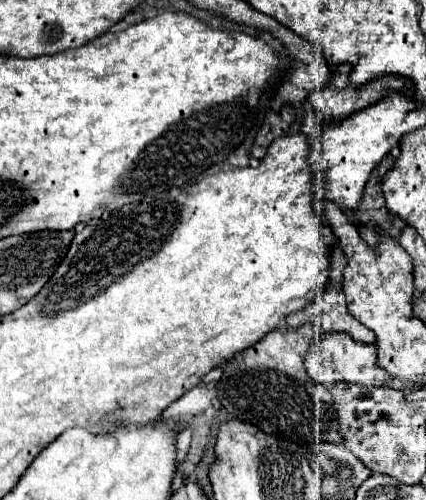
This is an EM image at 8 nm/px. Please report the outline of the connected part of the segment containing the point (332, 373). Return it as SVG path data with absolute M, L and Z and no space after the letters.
M321 329L315 345L309 349L309 353L305 357L305 367L307 367L309 375L327 389L331 389L333 383L337 383L337 381L347 381L347 383L367 385L367 387L383 387L389 377L387 371L383 371L377 365L375 345L359 343L349 333L341 333L341 331L337 333L337 331L323 331Z

